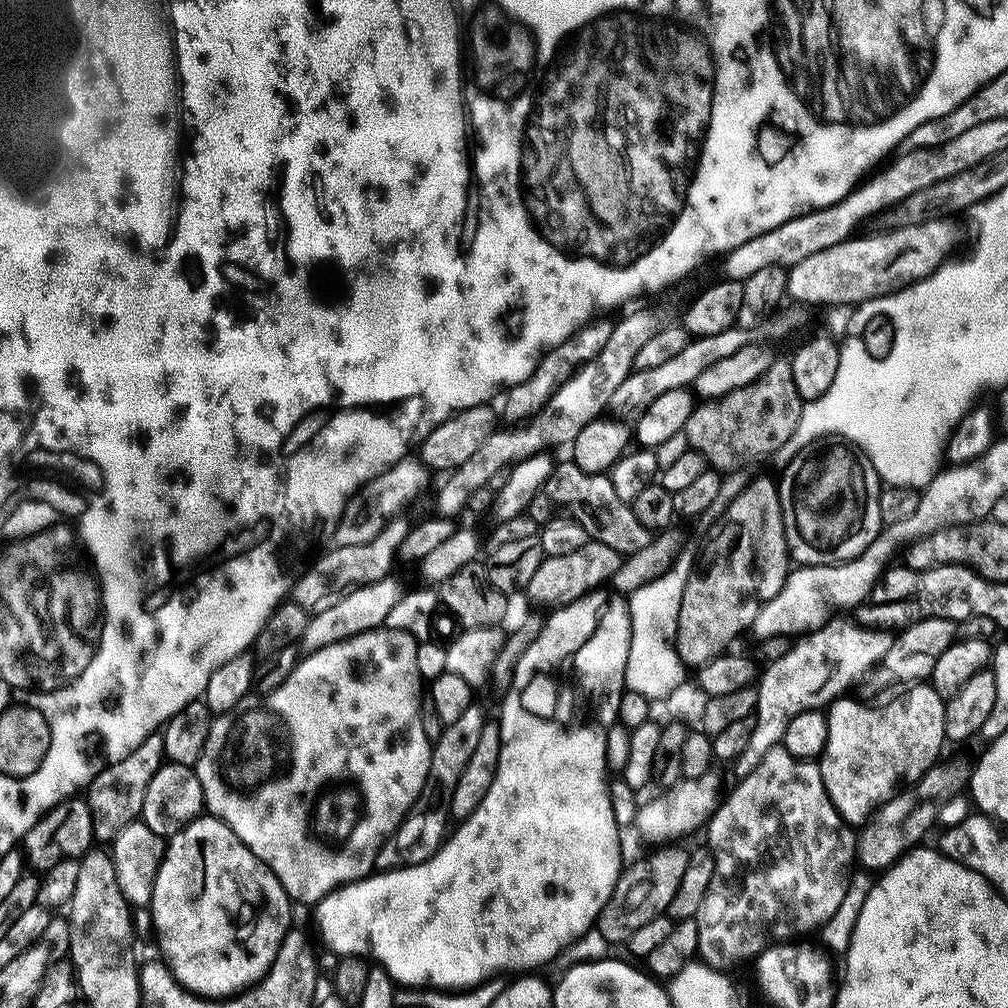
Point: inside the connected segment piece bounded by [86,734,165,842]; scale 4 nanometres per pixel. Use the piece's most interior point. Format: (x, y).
(115, 795)

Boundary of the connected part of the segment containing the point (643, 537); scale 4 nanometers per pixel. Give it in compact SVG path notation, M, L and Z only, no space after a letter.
M571 462L557 463L553 467L550 478L546 478L542 490L538 490L538 494L532 499L527 515L531 516L537 525L545 524L555 516L570 518L583 526L591 539L602 542L610 546L610 550L618 550L622 554L640 550L654 537L646 526L642 526L642 522L638 522L638 518L634 518L631 504L618 498L607 475L587 472Z

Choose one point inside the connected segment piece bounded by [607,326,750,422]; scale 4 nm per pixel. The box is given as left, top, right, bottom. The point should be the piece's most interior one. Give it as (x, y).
(641, 388)

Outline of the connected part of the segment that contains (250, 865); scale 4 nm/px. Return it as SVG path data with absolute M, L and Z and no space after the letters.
M201 814L167 841L164 857L158 866L158 874L154 878L150 913L152 912L152 924L156 927L156 940L160 943L159 955L184 990L205 998L231 998L243 992L245 988L251 988L253 984L257 984L270 970L278 950L285 947L284 935L288 932L288 919L292 916L291 907L293 908L293 905L288 899L286 890L278 882L278 878L236 837L234 830L230 830L230 826L226 826L218 818Z

